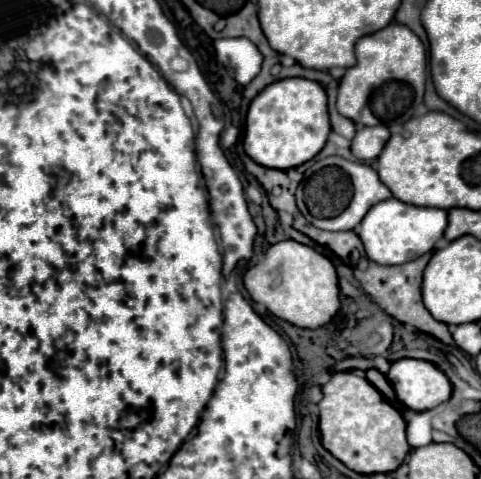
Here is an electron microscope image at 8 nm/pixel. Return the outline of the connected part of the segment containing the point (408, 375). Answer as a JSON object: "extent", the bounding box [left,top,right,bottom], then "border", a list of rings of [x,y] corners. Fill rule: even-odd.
{"extent":[388,358,452,412],"border":[[[402,358],[392,362],[388,380],[398,400],[414,412],[436,408],[452,396],[452,384],[446,374],[426,360]]]}

